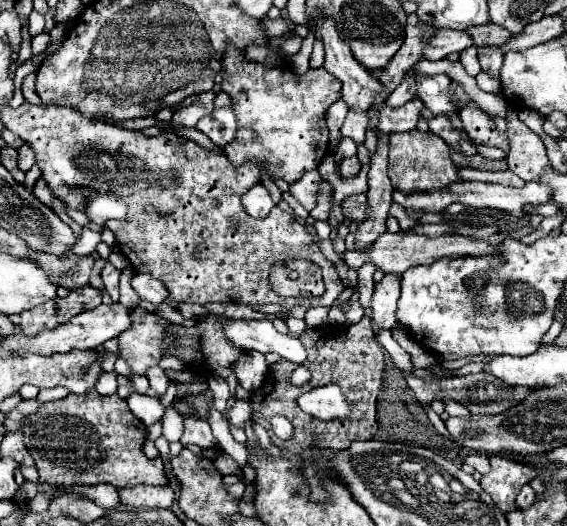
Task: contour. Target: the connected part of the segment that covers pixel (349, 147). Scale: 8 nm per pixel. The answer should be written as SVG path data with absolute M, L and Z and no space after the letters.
M342 139L340 145L336 147L336 153L334 153L334 161L336 161L336 167L340 165L340 159L348 159L356 155L356 145L352 139Z

